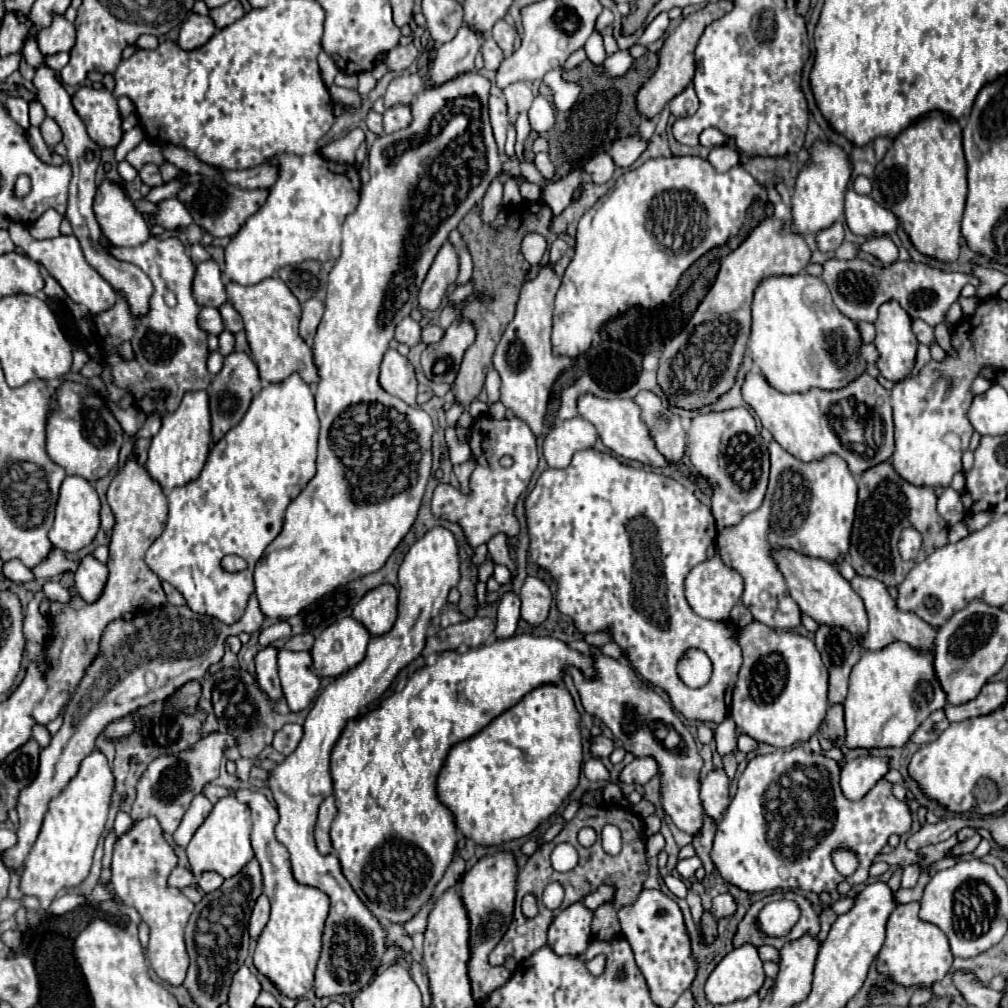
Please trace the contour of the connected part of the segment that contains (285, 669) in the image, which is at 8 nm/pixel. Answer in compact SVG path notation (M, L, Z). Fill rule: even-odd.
M279 648L277 664L279 664L283 694L291 712L299 712L307 708L321 684L317 674L311 672L309 652L291 652L291 650Z

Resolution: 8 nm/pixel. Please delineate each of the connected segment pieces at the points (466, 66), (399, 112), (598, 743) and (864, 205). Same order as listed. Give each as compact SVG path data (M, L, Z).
M463 24L451 42L439 46L437 58L431 66L431 76L427 78L427 86L439 86L457 74L473 70L473 60L483 42L483 32Z
M393 106L383 114L383 128L387 134L403 130L411 124L411 110L409 106Z
M591 736L591 754L595 758L607 758L613 752L613 740L605 738L605 736Z
M847 190L845 220L849 230L857 236L887 236L899 226L889 210L879 206L871 196L861 196L855 190Z

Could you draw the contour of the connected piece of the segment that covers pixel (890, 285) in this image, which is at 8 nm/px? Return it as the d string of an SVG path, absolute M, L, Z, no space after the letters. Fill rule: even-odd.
M853 258L853 260L827 260L823 264L823 276L821 276L833 296L835 306L853 320L863 322L875 322L879 316L879 308L885 302L895 300L911 320L923 320L929 326L937 326L945 322L949 306L959 298L959 292L965 284L973 282L977 284L977 278L969 274L957 274L957 272L943 272L939 268L931 268L927 264L917 262L893 262L891 266L877 266L869 260Z

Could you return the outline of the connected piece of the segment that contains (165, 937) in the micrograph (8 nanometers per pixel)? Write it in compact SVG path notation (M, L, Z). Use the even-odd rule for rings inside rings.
M145 818L133 822L129 832L117 838L111 862L111 882L119 898L125 900L127 906L135 908L143 922L149 926L149 948L147 958L157 976L173 986L183 984L189 956L185 950L183 930L193 912L193 902L177 888L167 884L171 870L177 866L179 858L173 846L165 840L165 834L157 822L157 818Z

